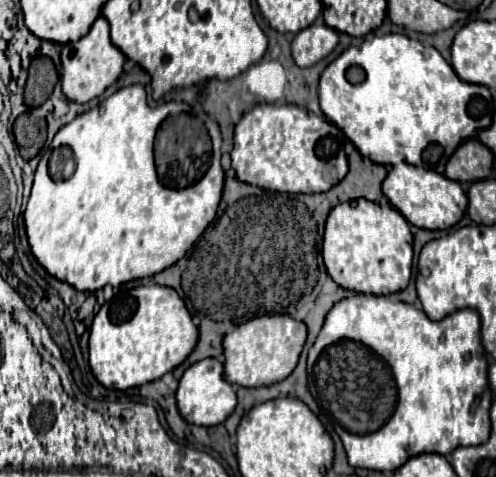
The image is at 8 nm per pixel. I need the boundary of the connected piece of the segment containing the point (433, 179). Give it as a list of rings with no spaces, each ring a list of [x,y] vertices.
[[[405,162],[389,170],[387,178],[383,180],[383,194],[387,196],[391,206],[407,218],[411,226],[425,230],[447,230],[455,226],[467,208],[467,196],[459,182],[453,182],[443,174],[437,174],[431,168],[415,168]]]

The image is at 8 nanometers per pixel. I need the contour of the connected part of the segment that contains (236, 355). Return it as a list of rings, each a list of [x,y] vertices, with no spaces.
[[[287,314],[251,318],[249,322],[243,322],[233,332],[229,332],[223,340],[223,350],[225,350],[223,376],[229,384],[247,388],[259,388],[281,382],[297,366],[305,338],[307,338],[305,324],[293,320]]]

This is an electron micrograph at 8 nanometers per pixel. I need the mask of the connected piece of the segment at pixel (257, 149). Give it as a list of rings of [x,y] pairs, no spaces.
[[[259,104],[235,126],[233,170],[241,182],[273,192],[317,194],[327,192],[347,174],[343,132],[295,104]]]

